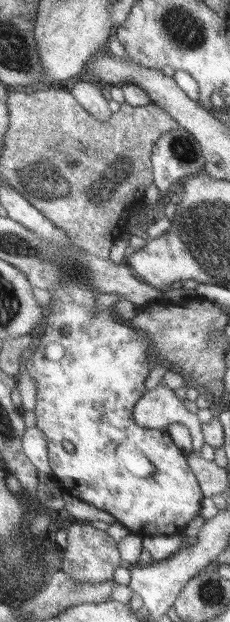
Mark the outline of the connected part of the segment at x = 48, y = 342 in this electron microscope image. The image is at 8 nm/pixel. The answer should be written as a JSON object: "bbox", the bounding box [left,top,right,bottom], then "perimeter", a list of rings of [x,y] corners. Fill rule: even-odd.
{"bbox":[22,277,200,537],"perimeter":[[[78,277],[60,281],[50,294],[52,303],[45,306],[46,321],[37,333],[40,340],[32,357],[23,359],[22,368],[34,378],[38,388],[33,412],[36,414],[36,427],[45,432],[47,439],[50,479],[57,481],[65,493],[114,516],[117,523],[128,528],[130,533],[141,537],[181,534],[188,522],[200,512],[200,486],[186,464],[184,452],[176,447],[166,430],[138,426],[132,417],[135,404],[146,392],[146,378],[154,366],[150,356],[152,339],[146,333],[126,326],[124,320],[114,316],[114,312],[96,310],[96,291]],[[64,327],[69,328],[69,334],[60,330]],[[64,440],[72,442],[74,452],[64,448]],[[144,460],[154,466],[154,474],[142,476]]]}

